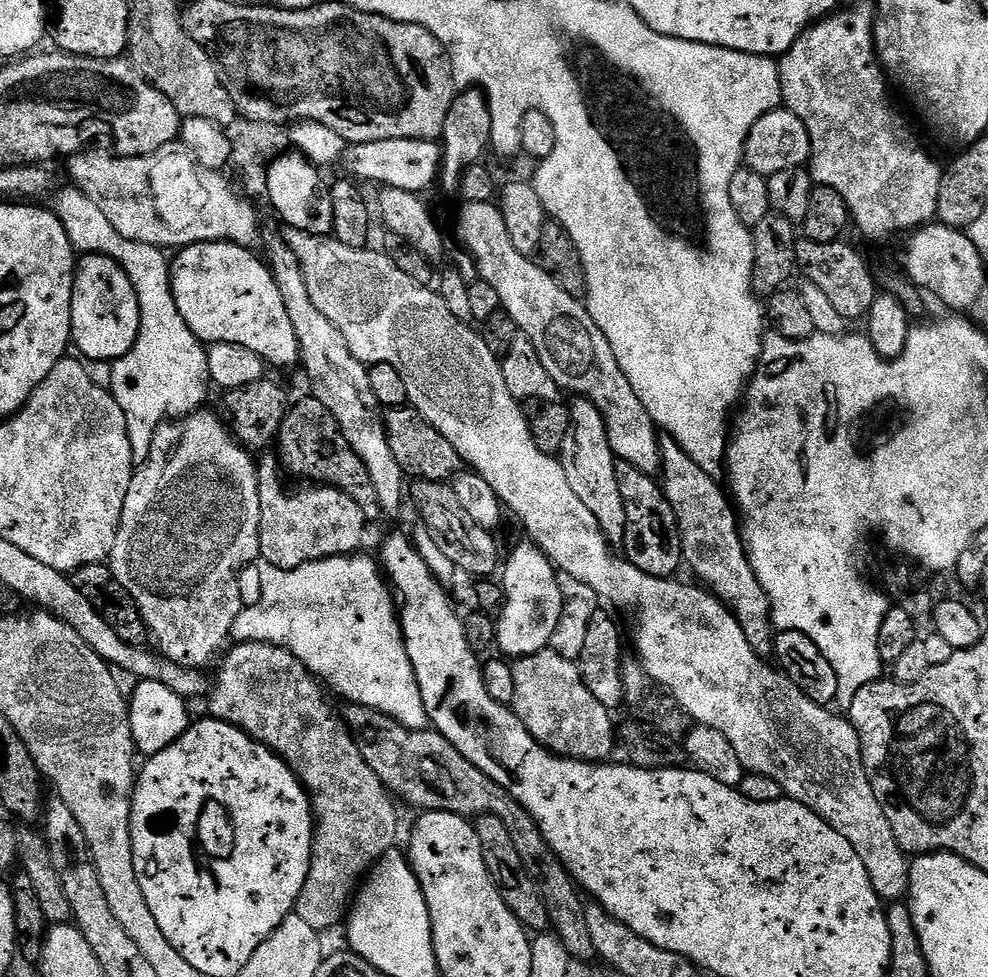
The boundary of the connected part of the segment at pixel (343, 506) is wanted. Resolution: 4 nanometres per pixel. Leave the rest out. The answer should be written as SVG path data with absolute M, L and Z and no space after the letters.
M275 455L266 457L264 461L261 459L256 473L258 474L258 498L260 499L260 560L263 563L282 570L294 570L298 566L315 560L351 556L361 551L360 543L364 540L366 521L362 510L358 510L354 498L342 494L342 490L337 488L323 486L287 488L284 485L282 465Z

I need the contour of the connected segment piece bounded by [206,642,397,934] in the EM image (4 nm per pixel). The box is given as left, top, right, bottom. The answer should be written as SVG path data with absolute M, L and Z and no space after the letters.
M262 642L237 643L232 647L236 648L229 647L223 653L224 661L216 672L216 680L214 676L206 700L207 715L240 728L259 744L265 744L288 763L308 791L308 797L312 799L312 817L316 819L316 833L312 839L310 874L306 874L306 886L302 886L302 894L298 894L294 915L307 922L315 932L327 934L331 928L345 923L358 885L376 861L397 843L397 801L378 774L366 766L366 758L362 758L362 750L358 750L350 730L344 725L343 715L338 708L336 712L335 706L328 701L325 685L313 677L312 671L293 652Z

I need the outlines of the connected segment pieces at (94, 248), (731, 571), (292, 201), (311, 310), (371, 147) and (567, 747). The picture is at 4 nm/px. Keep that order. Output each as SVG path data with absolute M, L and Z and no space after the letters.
M67 186L54 203L56 217L62 222L73 249L80 254L109 256L122 266L136 291L140 307L140 329L134 346L125 356L115 361L112 368L110 391L116 404L126 414L126 426L130 434L132 459L136 462L147 460L154 434L160 425L169 419L172 404L200 406L208 396L208 353L205 345L192 333L190 326L178 314L178 306L172 293L172 270L170 260L161 249L153 244L134 242L122 238L114 226L98 210L86 194L74 186Z
M667 434L660 438L659 475L664 476L664 496L676 515L686 568L735 616L746 634L746 642L750 642L756 654L771 657L774 652L772 603L748 561L748 549L744 546L742 528L729 493L717 477L706 474L706 470L702 470L702 466L698 466L698 462L694 462L694 458Z
M280 154L267 165L267 170L269 192L266 200L267 203L272 203L273 210L285 220L285 225L306 234L332 236L332 190L329 181L326 182L320 177L321 169L299 154Z
M265 231L262 244L268 247L266 263L272 270L272 277L282 294L282 302L286 302L286 310L290 314L290 323L294 326L294 334L298 334L300 343L299 363L304 364L304 372L312 383L311 395L316 397L334 418L340 427L340 433L350 442L350 450L362 458L362 466L374 481L374 491L378 494L381 513L385 517L392 516L400 508L400 503L406 500L406 477L402 466L390 450L390 442L386 438L384 418L380 404L374 398L374 390L370 390L368 368L350 354L350 346L346 338L342 338L342 330L314 306L310 299L310 290L306 286L306 278L302 274L302 266L284 243L283 235Z
M387 140L353 144L347 149L346 156L352 159L352 168L359 181L373 180L384 188L417 194L424 194L432 183L437 183L442 167L442 148L434 140Z
M545 650L519 657L512 664L512 673L514 702L510 707L543 748L569 760L608 762L613 759L612 751L618 748L618 732L614 724L612 728L613 713L586 690L577 661Z

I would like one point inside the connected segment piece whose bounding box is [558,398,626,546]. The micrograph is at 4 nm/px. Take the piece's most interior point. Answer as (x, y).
(590, 465)

